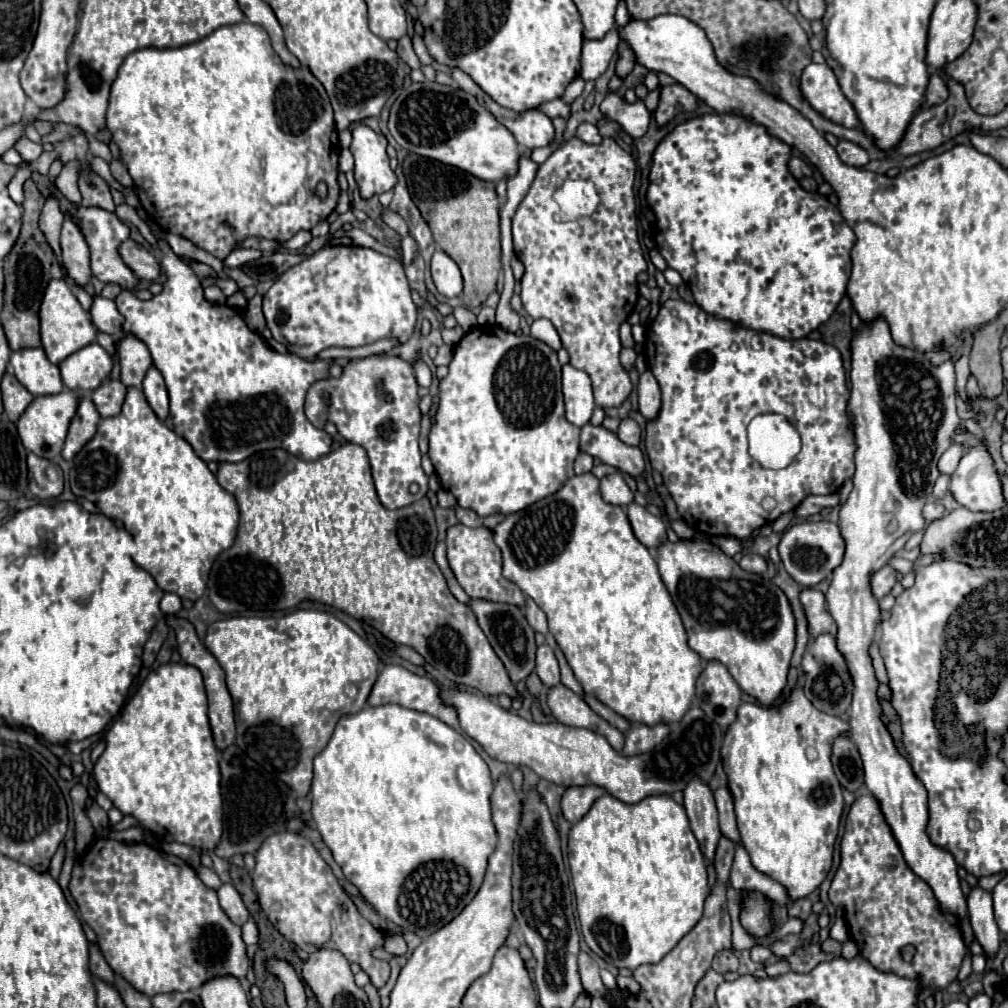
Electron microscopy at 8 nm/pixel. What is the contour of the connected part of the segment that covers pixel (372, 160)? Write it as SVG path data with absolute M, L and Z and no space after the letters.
M359 124L353 130L353 142L349 150L355 158L355 180L363 198L387 192L397 182L393 170L389 168L389 156L385 148L385 136L375 134L369 126Z

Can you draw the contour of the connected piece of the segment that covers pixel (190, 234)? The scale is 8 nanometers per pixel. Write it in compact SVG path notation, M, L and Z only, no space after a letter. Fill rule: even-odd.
M239 22L231 26L221 26L209 36L181 46L181 48L141 48L135 50L125 58L125 62L119 68L119 76L111 86L111 98L109 98L109 110L107 110L107 128L113 136L113 142L119 146L121 160L127 166L131 178L133 178L133 190L141 200L143 210L149 218L155 220L159 228L165 232L183 236L191 240L197 248L217 256L223 260L231 250L237 248L239 242L243 242L247 236L259 236L267 240L279 240L287 242L297 234L299 230L311 230L317 222L325 220L337 206L339 198L338 184L338 160L341 146L333 122L333 108L329 104L327 92L321 86L321 82L309 72L309 68L291 68L281 62L281 58L275 54L269 42L269 34L251 22ZM317 184L327 184L327 196L319 198Z

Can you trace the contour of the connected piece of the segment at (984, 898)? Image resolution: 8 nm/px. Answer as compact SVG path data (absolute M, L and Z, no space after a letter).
M979 886L973 888L967 898L967 906L969 906L969 918L971 918L971 926L977 942L983 946L983 952L987 958L995 958L1001 942L1001 932L993 918L991 892L985 892Z

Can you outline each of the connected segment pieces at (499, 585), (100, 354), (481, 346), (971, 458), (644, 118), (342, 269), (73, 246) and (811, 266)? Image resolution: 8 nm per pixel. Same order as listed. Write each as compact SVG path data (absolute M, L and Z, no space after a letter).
M455 524L447 528L447 560L449 566L461 584L461 588L469 594L469 598L483 598L491 602L507 602L515 606L525 606L525 594L513 584L505 580L501 574L501 550L493 542L493 532L489 528L469 528L463 524Z
M97 342L73 352L61 364L61 378L69 390L95 390L111 372L113 360Z
M479 326L461 338L461 342L455 348L453 360L449 364L449 374L439 384L439 408L437 408L435 424L429 434L429 458L433 462L433 468L443 484L443 488L453 492L453 496L457 498L457 504L461 508L469 508L469 510L477 512L479 516L513 514L513 512L527 508L529 504L535 504L537 500L541 500L545 496L555 494L565 484L565 480L569 480L575 474L573 462L579 454L579 432L581 430L577 426L569 424L565 418L563 394L561 394L561 364L557 360L557 352L553 348L549 348L545 342L535 340L533 336L525 336L525 334L517 336L513 332L505 332L499 326L487 326L487 328Z
M961 430L955 432L955 438L953 438L953 440L967 446L967 450L965 450L965 454L963 454L957 470L955 470L953 476L951 476L949 488L951 488L953 498L955 498L961 506L965 506L965 508L969 508L969 510L973 510L973 512L995 512L997 508L1003 508L1003 506L1005 506L1005 498L1003 498L1003 492L1001 492L999 474L995 472L993 460L991 460L991 456L987 454L985 446L979 444L979 440L977 440L973 434L963 434Z
M609 92L601 102L601 112L605 118L617 122L631 138L641 138L651 122L651 114L641 100L629 104L617 92Z
M355 244L325 246L301 264L285 270L265 294L263 314L273 338L303 360L317 360L317 354L331 346L357 348L383 338L395 338L399 344L403 344L411 338L417 324L417 308L411 300L403 264L397 258L383 256L371 248L361 248Z
M65 216L63 230L61 230L61 260L67 278L73 280L77 286L87 286L91 280L91 266L89 266L89 246L75 226L71 216Z
M703 114L695 116L691 120L681 122L673 128L671 134L667 134L653 152L651 172L649 172L649 188L647 188L647 204L655 214L655 228L657 228L657 250L667 260L669 268L677 270L681 278L687 282L687 286L693 290L695 302L709 314L717 318L727 318L737 324L743 324L747 328L769 332L779 338L797 340L805 338L811 330L821 326L829 320L829 316L835 312L837 304L845 296L845 288L851 276L851 248L855 244L855 234L841 216L839 208L833 206L825 196L805 192L799 182L793 178L793 174L787 168L787 162L791 158L791 146L779 140L777 136L769 134L765 126L751 122L745 116L737 114Z

